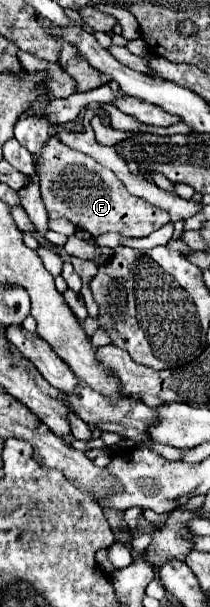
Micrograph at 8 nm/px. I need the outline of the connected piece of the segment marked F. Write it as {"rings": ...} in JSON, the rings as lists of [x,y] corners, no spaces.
{"rings":[[[50,137],[38,155],[36,169],[40,175],[42,201],[50,219],[64,217],[78,229],[88,231],[92,237],[102,233],[120,233],[126,237],[148,237],[152,231],[164,227],[170,215],[158,207],[152,207],[144,199],[130,195],[124,183],[104,165],[92,157],[70,149],[56,137]]]}

